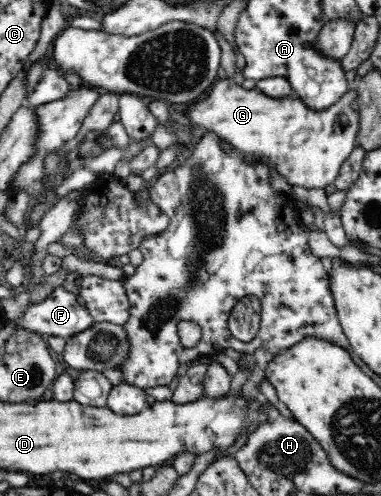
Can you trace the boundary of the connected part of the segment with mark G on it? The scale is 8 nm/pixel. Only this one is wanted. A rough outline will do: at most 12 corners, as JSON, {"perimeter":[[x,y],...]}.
{"perimeter":[[226,77],[184,114],[291,187],[355,149],[356,92],[322,112]]}

